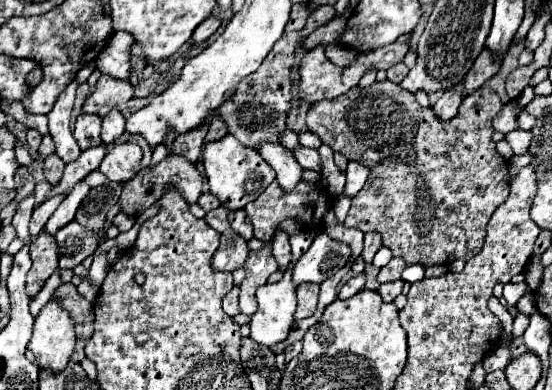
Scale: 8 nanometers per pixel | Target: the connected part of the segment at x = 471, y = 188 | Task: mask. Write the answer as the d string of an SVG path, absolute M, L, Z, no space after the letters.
M384 79L370 87L352 87L352 91L330 99L318 101L306 115L308 131L320 137L322 143L334 151L344 153L348 159L356 159L370 169L370 177L362 191L352 197L352 207L344 221L346 227L360 231L378 231L382 243L390 247L394 257L402 257L408 265L444 265L456 259L468 261L480 253L486 237L486 225L492 213L506 201L508 187L508 161L496 153L492 139L492 119L502 109L500 97L480 87L468 95L460 113L452 121L438 121L432 109L418 105L414 93L408 93L400 85Z

